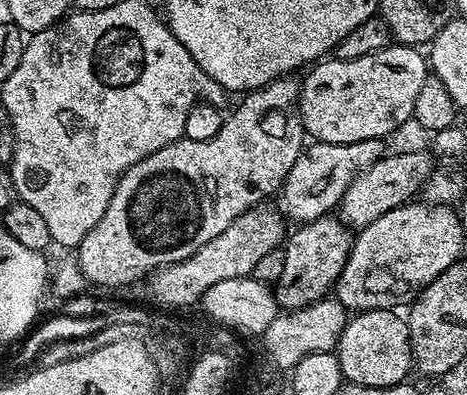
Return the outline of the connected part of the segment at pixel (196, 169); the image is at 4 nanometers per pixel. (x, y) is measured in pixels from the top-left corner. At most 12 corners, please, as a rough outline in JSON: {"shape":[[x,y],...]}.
{"shape":[[300,79],[119,178],[75,249],[121,288],[268,201],[307,144]]}

